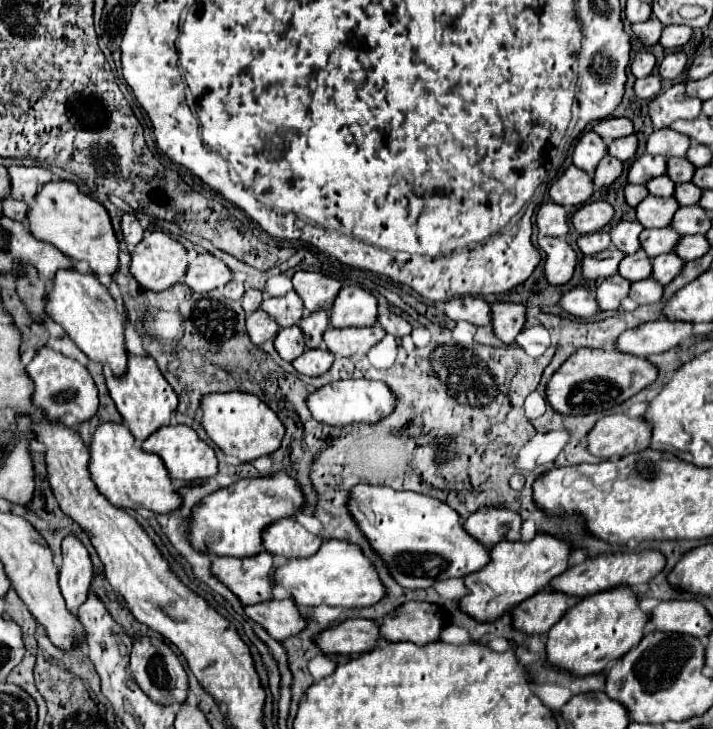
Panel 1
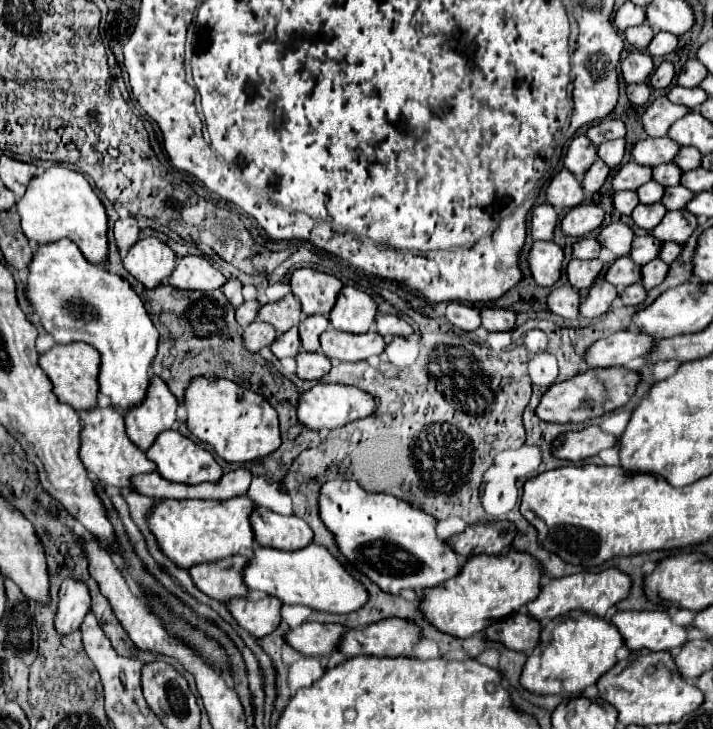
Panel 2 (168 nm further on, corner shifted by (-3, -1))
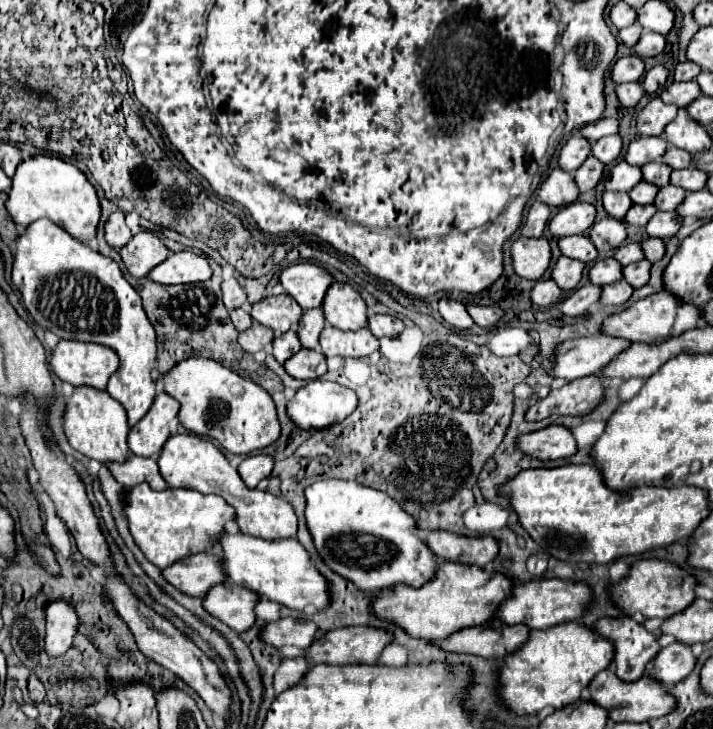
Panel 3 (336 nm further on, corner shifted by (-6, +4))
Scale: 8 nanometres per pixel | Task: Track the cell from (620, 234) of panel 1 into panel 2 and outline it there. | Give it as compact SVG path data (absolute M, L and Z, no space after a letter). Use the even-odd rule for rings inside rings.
M611 223L607 227L603 227L603 231L599 233L599 243L603 247L607 247L611 253L615 253L615 257L623 257L631 253L631 243L633 243L633 229L625 223Z

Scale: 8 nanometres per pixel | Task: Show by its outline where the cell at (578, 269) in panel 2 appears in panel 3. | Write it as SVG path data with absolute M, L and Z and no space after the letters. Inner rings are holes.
M560 256L558 262L552 266L552 280L562 288L562 290L574 290L576 284L580 282L582 278L582 270L584 270L584 264L582 262L576 262L576 260L570 260L566 256Z

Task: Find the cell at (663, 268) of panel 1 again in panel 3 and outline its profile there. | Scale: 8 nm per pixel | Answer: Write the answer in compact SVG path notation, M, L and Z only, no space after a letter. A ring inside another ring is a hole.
M644 260L634 262L632 266L622 268L622 276L632 288L640 288L640 286L644 286L644 282L648 282L648 266L652 266L652 264L648 264Z

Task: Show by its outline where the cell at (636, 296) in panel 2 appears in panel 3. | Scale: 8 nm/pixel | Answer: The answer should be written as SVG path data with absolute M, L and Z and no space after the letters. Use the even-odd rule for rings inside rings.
M618 280L618 282L612 282L602 288L600 302L606 306L620 306L632 296L632 292L634 292L632 286L628 286L624 280Z

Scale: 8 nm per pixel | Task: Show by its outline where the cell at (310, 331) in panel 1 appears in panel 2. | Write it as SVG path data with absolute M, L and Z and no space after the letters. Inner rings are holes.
M311 315L305 317L299 325L301 345L305 351L317 351L319 349L319 335L329 327L329 319L325 315Z

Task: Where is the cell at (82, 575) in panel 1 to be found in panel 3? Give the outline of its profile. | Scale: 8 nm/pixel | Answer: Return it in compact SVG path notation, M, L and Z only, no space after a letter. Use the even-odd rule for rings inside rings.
M64 600L52 602L46 608L44 652L50 658L62 656L72 646L76 630L78 630L78 618L72 606L68 606Z

